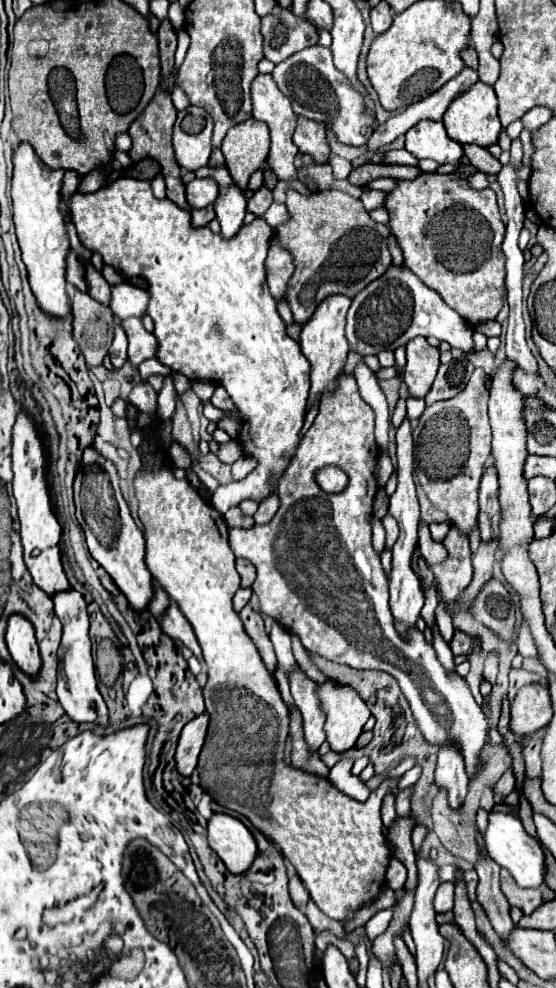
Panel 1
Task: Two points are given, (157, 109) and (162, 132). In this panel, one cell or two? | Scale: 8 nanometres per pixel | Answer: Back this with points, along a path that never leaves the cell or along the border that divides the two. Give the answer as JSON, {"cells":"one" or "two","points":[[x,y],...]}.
{"cells":"one","points":[[160,121]]}

